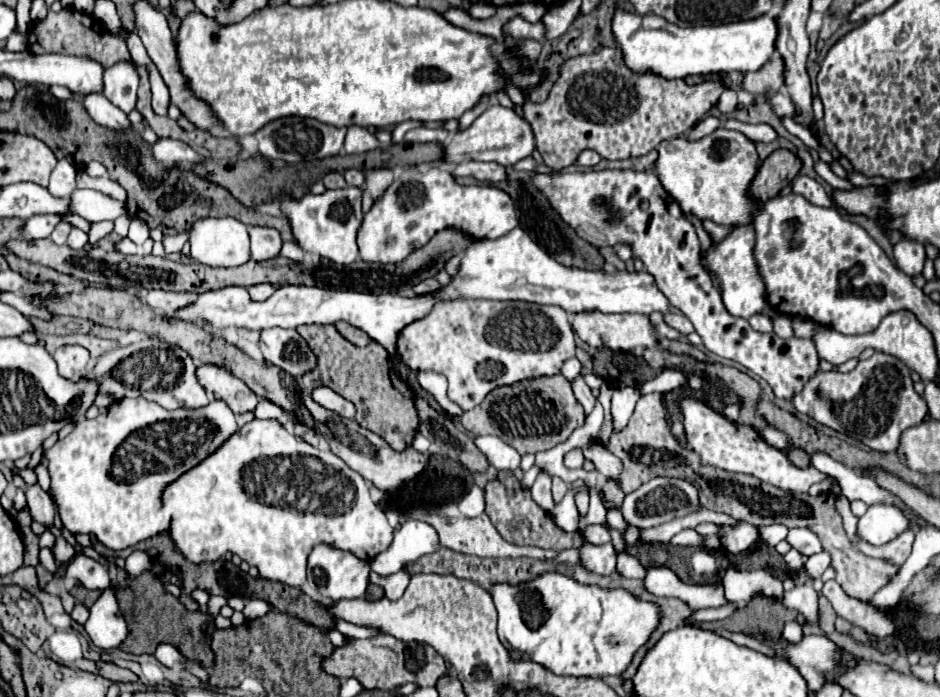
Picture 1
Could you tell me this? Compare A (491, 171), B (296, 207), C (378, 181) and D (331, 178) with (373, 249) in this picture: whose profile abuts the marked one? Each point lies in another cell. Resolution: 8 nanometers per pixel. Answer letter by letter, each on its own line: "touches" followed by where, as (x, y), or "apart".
A: touches (490, 183)
B: touches (356, 235)
C: touches (382, 193)
D: apart

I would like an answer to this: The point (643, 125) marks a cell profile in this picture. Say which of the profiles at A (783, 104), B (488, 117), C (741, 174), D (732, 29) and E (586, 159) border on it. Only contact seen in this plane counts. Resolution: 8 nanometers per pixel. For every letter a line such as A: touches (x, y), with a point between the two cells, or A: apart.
A: apart
B: touches (532, 132)
C: touches (667, 139)
D: touches (644, 71)
E: touches (588, 149)

